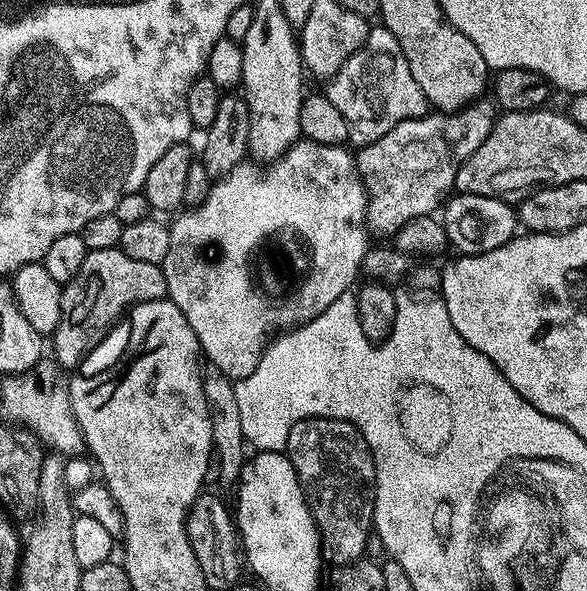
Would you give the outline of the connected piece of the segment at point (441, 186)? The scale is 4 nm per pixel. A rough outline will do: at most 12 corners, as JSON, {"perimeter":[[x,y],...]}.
{"perimeter":[[494,102],[401,121],[362,144],[367,216],[438,212],[489,137]]}

